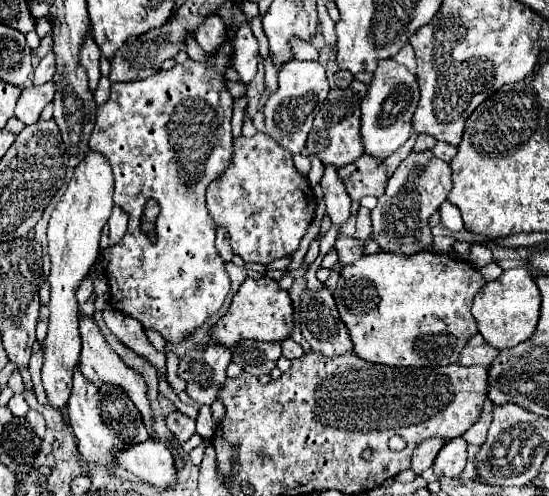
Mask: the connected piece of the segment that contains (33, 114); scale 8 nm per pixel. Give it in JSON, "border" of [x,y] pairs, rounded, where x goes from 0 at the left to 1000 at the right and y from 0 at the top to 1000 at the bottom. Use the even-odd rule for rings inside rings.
{"border":[[[98,165],[44,177],[40,194],[33,198],[33,210],[29,210],[29,234],[47,250],[69,246],[73,226],[80,222],[80,214],[95,206],[98,185],[102,185]]]}

